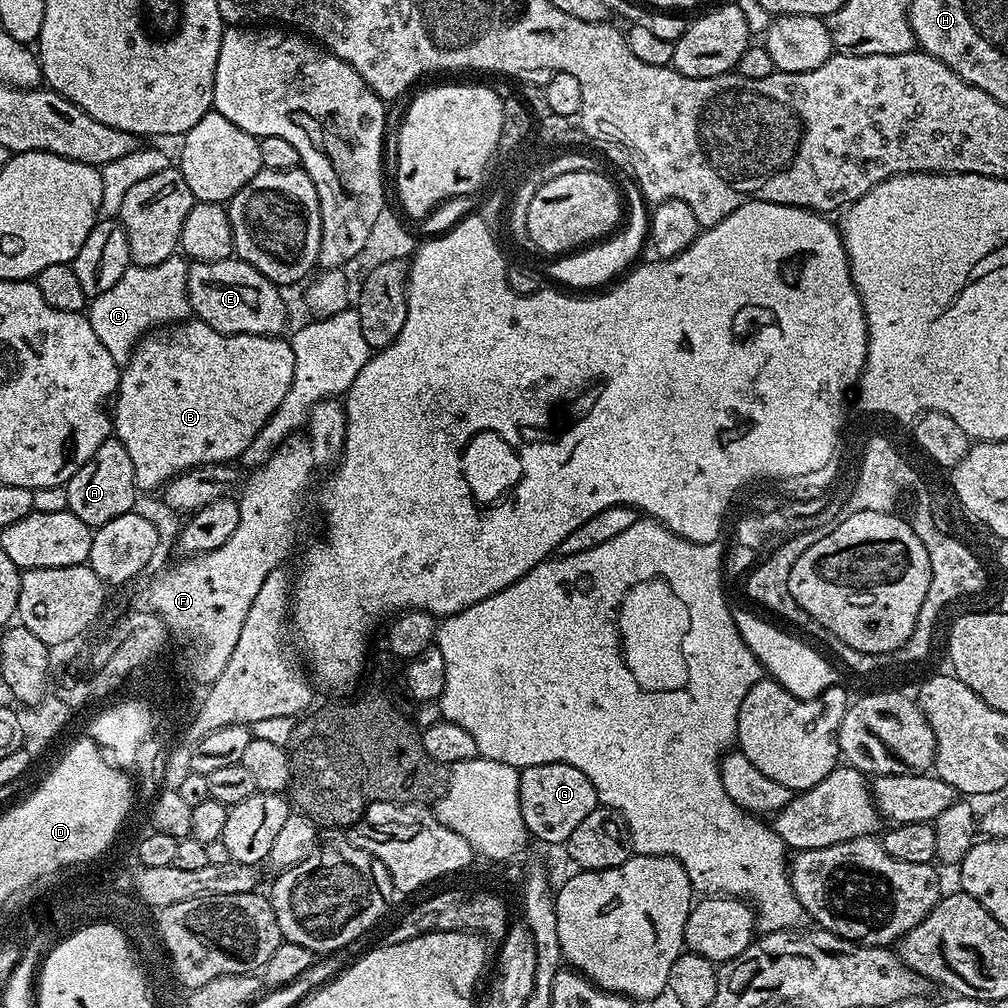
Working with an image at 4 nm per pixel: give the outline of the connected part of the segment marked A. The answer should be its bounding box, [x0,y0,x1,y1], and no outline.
[66,438,138,530]

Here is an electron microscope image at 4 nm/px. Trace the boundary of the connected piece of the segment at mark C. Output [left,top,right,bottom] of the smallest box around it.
[86,254,189,362]

